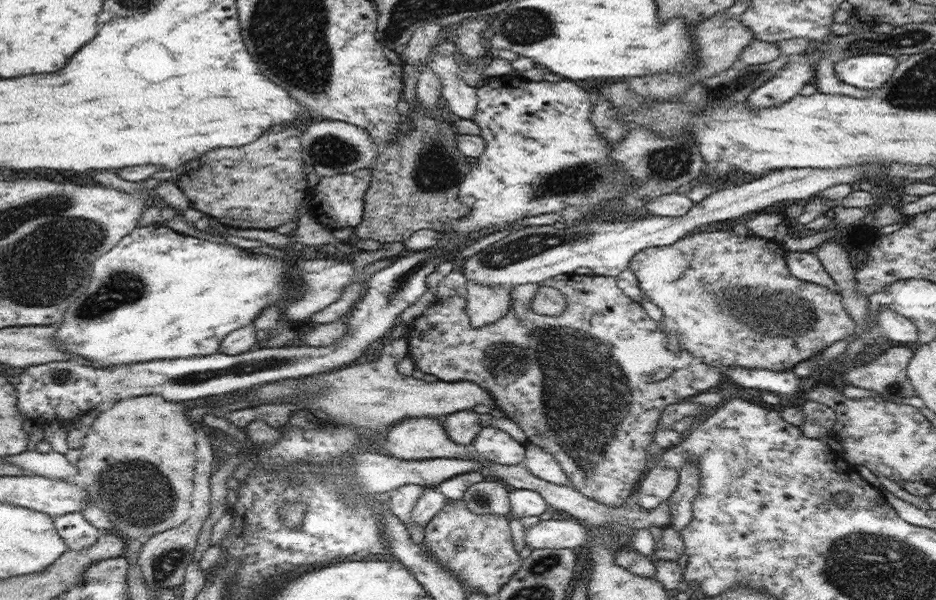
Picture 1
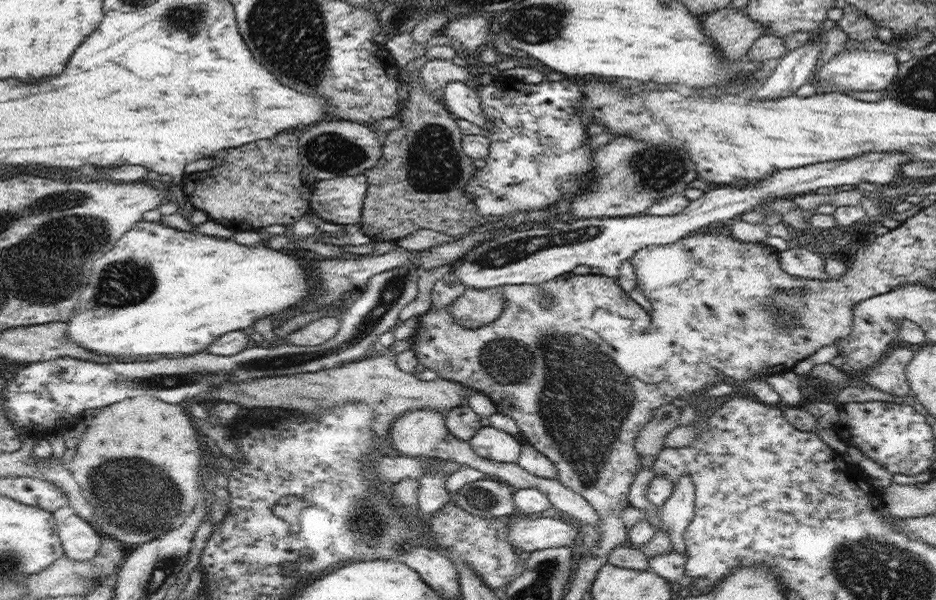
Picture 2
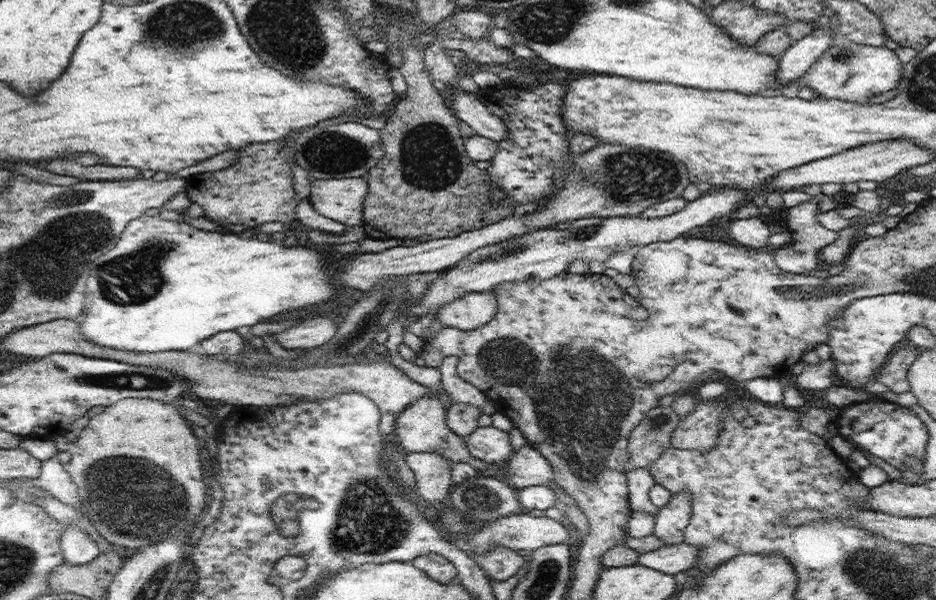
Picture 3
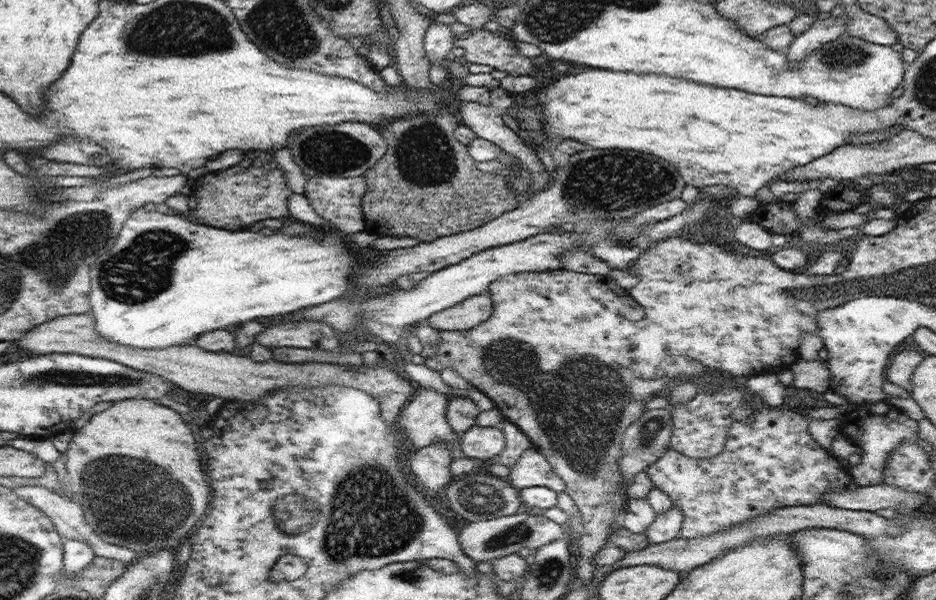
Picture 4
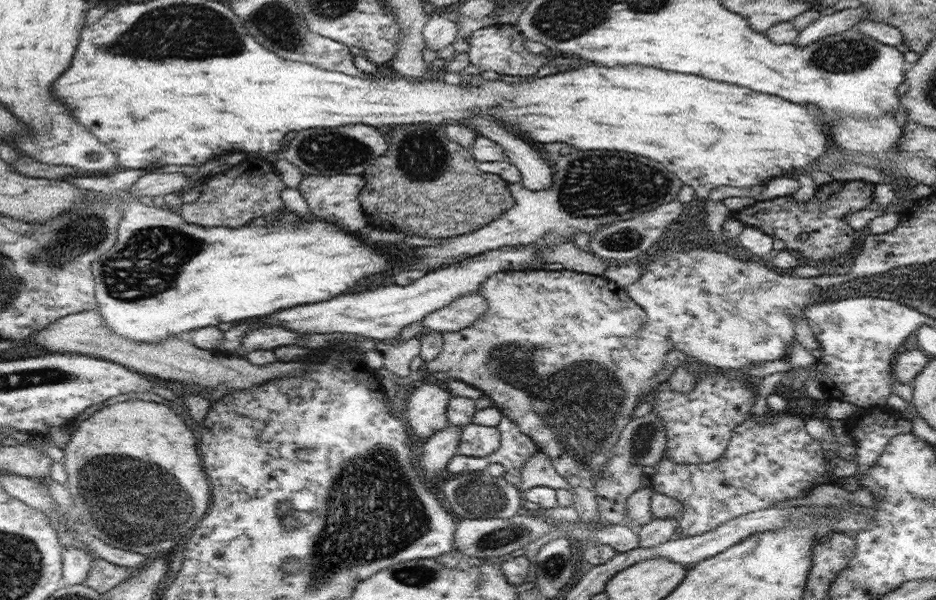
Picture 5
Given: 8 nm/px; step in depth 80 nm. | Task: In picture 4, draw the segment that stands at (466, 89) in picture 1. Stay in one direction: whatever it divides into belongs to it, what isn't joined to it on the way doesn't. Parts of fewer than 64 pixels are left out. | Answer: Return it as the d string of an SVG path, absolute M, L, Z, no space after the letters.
M500 85L490 89L491 104L486 106L484 104L472 101L464 101L459 108L459 118L462 124L466 125L476 137L480 137L494 144L497 144L502 152L512 155L513 159L526 170L529 170L533 183L530 190L541 191L545 188L549 188L551 183L550 174L544 169L544 165L540 162L538 155L532 147L526 145L526 143L516 134L515 131L510 129L502 119L503 114L512 113L512 108L515 104L516 98L509 94Z

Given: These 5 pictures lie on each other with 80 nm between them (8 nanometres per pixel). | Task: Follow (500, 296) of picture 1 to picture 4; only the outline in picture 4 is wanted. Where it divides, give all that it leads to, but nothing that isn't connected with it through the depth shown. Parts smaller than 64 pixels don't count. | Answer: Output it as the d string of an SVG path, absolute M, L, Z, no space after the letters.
M490 294L472 296L462 302L430 316L428 322L435 330L470 330L490 318L493 300Z

